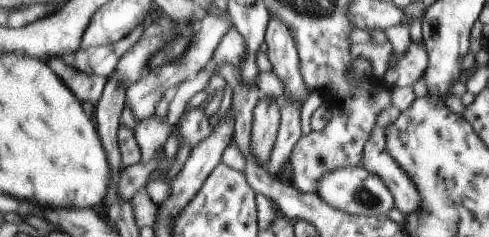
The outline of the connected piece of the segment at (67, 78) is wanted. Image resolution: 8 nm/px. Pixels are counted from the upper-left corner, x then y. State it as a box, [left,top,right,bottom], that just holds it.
[48,58,109,106]

